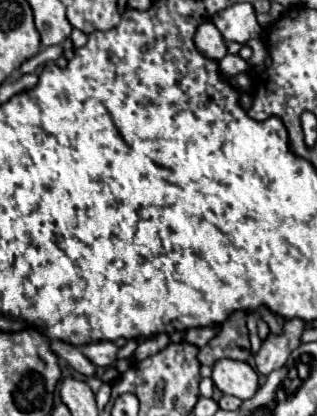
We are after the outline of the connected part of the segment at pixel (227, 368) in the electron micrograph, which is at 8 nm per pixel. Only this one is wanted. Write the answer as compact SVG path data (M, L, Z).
M228 358L216 362L216 366L212 368L212 380L224 394L236 396L240 400L250 400L258 390L256 370L246 362Z

